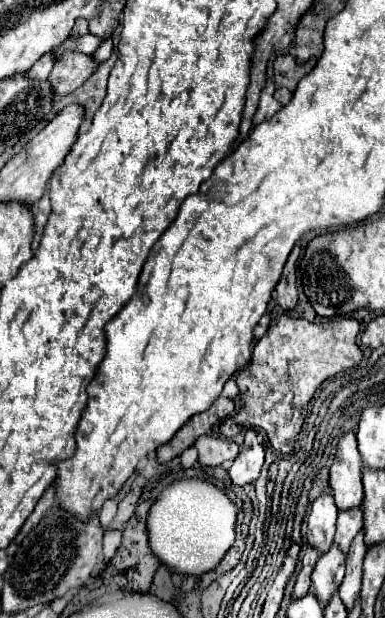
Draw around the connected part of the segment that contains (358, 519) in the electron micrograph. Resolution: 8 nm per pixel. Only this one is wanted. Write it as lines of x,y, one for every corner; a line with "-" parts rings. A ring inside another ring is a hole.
361,506
357,510
343,510
337,518
337,532
335,532
335,544
347,554
351,540
357,536
357,530
363,528
363,510

